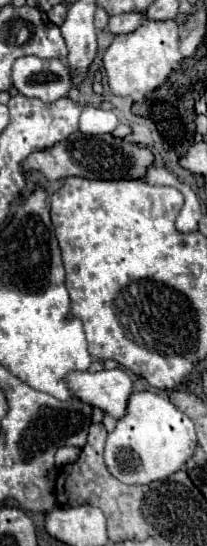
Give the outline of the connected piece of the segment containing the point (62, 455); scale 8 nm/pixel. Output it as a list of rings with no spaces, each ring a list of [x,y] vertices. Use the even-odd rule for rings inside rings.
[[[60,447],[56,451],[56,467],[64,467],[68,463],[74,463],[80,457],[80,447]]]

